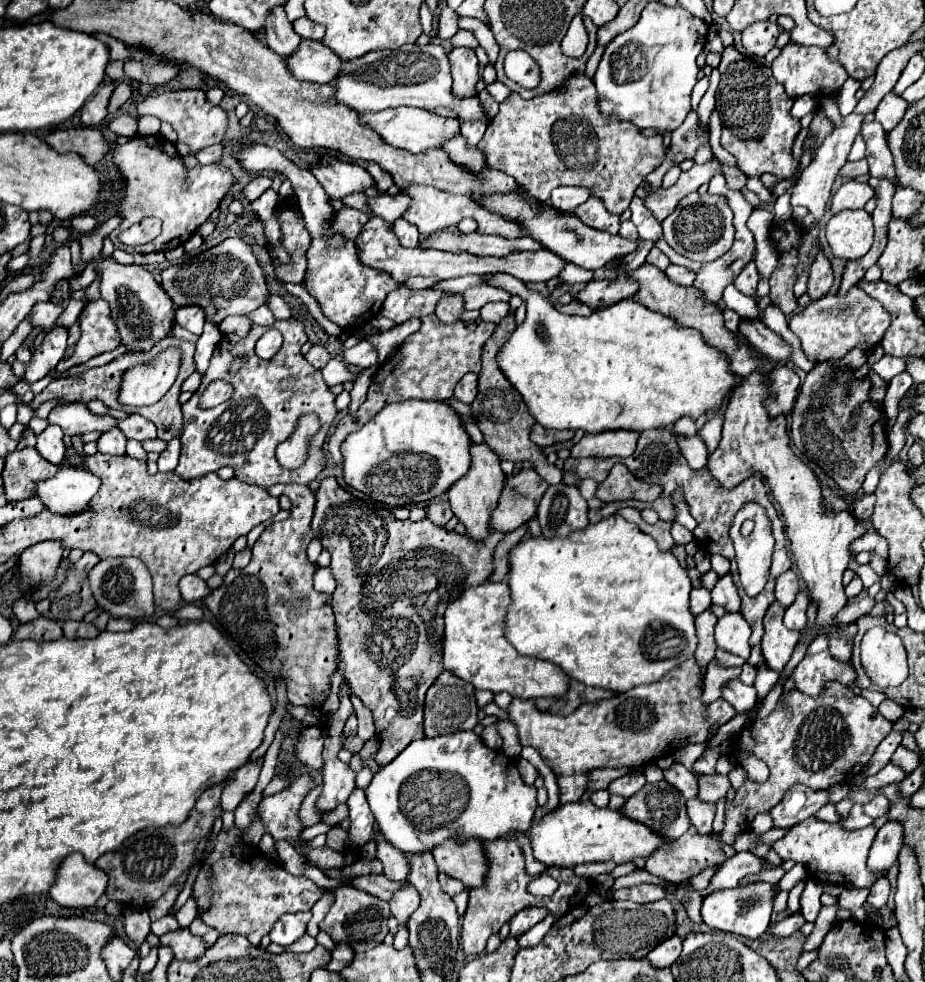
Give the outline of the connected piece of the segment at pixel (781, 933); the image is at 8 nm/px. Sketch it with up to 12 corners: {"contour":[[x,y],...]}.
{"contour":[[801,913],[767,927],[767,935],[789,937],[805,923]]}

